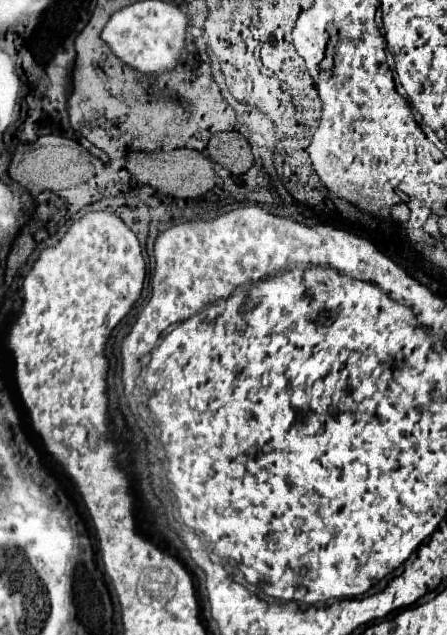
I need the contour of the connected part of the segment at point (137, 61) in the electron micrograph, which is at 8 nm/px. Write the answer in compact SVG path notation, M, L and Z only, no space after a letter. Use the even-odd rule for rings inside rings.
M139 1L113 13L101 31L101 39L127 67L141 75L161 75L181 63L189 39L189 19L173 3Z

